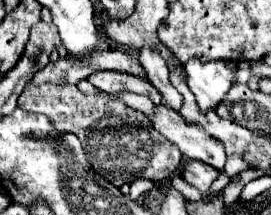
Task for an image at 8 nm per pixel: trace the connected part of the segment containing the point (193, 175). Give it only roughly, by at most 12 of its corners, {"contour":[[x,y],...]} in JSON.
{"contour":[[184,160],[182,178],[202,192],[220,172],[200,160]]}

